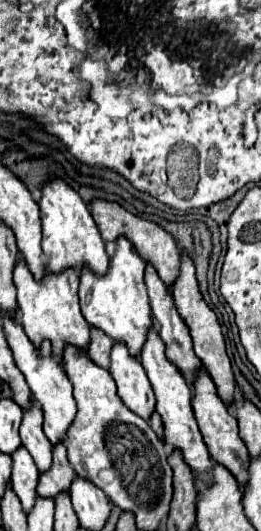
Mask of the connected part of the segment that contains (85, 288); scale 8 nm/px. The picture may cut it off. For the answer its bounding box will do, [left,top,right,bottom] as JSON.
[80,239,154,357]

